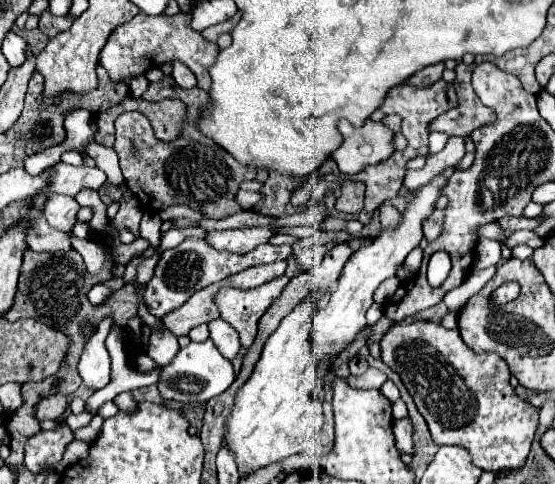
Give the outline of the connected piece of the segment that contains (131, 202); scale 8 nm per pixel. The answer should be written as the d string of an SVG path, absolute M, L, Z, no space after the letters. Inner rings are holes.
M128 191L128 199L124 199L124 203L120 203L120 211L116 213L112 227L114 229L122 229L128 227L136 237L138 237L138 225L142 219L142 211L140 205L136 201L136 197L132 197L132 191Z

